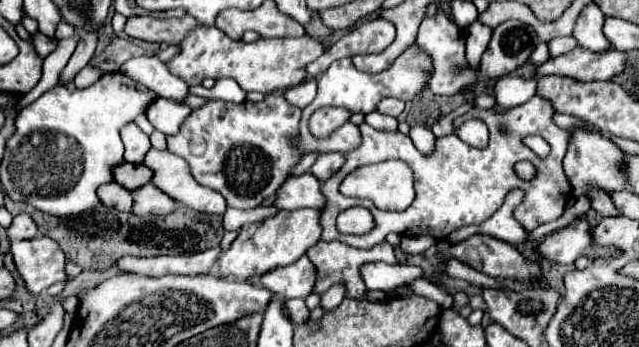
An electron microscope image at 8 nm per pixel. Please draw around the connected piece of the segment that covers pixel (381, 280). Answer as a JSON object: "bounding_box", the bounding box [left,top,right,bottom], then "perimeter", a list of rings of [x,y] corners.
{"bounding_box":[360,264,423,290],"perimeter":[[[364,264],[360,270],[360,278],[364,280],[368,290],[392,290],[396,286],[402,286],[414,279],[421,278],[423,270],[414,265],[406,264]]]}

